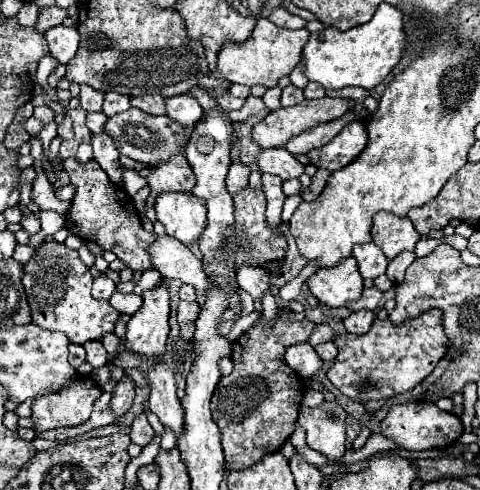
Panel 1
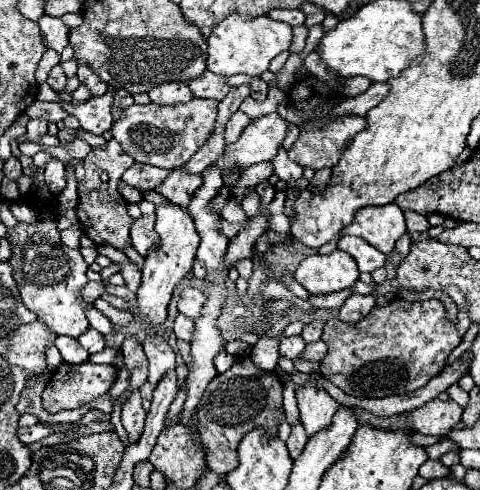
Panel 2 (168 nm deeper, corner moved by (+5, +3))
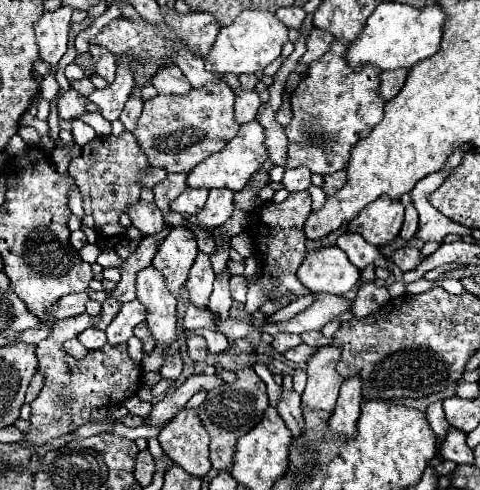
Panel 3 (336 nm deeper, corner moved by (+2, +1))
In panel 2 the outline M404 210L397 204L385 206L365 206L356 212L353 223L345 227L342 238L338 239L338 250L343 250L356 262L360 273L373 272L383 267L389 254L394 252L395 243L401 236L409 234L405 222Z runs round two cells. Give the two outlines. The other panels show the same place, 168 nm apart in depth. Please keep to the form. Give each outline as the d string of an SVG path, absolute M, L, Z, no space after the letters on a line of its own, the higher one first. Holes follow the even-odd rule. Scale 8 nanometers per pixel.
M394 203L385 206L365 206L365 208L360 208L360 210L356 212L353 223L345 227L342 235L352 235L363 238L364 241L369 242L371 246L374 246L377 250L383 252L383 254L389 255L391 252L394 252L397 240L399 240L401 236L409 234L403 212L404 210L401 210L401 208Z
M342 235L342 238L337 241L338 250L343 250L355 260L360 273L373 272L383 267L388 260L387 255L358 236Z

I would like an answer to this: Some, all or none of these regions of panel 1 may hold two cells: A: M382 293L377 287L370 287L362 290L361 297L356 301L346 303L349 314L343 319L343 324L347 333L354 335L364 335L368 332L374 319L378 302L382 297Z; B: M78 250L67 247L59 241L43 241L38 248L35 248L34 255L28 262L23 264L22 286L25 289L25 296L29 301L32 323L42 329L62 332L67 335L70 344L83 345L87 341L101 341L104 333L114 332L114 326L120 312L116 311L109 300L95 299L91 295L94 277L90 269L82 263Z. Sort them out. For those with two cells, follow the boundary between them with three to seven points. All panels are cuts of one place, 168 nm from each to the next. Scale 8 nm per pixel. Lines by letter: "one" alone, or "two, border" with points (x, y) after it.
A: two, border (349, 312), (368, 308), (375, 313)
B: one

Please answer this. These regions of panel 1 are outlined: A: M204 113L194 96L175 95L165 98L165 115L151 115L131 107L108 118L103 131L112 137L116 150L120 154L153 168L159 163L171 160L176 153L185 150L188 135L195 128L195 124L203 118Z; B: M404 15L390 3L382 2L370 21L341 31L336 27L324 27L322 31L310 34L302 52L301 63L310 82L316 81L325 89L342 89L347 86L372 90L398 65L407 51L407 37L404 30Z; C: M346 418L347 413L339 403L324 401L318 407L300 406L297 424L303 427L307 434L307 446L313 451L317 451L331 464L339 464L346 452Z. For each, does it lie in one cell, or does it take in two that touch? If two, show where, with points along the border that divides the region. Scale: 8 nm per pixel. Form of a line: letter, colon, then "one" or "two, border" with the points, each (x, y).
A: two, border (165, 115), (167, 114), (178, 122), (188, 134)
B: one
C: one

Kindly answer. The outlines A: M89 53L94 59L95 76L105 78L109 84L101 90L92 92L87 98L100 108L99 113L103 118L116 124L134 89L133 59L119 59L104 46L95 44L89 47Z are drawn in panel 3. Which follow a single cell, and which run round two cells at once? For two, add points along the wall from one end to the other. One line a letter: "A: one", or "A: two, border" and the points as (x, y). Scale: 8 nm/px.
A: two, border (119, 59), (116, 62), (113, 81), (109, 83)

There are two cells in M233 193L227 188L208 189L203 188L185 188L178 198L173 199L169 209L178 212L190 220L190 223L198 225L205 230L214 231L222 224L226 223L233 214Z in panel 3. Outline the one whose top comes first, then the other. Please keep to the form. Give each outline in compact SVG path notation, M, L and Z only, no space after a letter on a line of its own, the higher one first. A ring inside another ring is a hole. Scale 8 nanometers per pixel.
M187 187L178 195L178 198L173 199L169 209L190 219L200 213L206 205L208 196L208 189Z
M227 188L212 189L206 205L197 216L191 217L190 223L198 225L205 230L214 231L226 223L233 214L233 193Z

